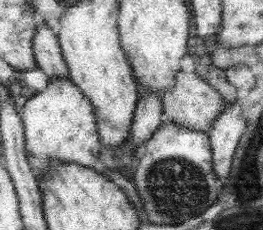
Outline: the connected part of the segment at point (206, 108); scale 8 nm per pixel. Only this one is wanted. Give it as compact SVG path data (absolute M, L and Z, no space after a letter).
M178 72L174 75L174 87L161 94L163 114L168 117L170 122L188 127L194 131L208 133L215 118L223 112L225 103L216 90L206 83L195 72Z

